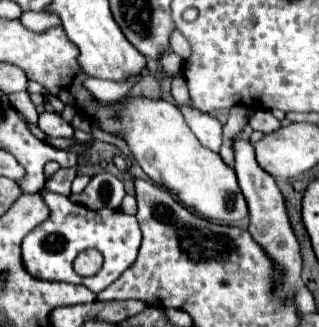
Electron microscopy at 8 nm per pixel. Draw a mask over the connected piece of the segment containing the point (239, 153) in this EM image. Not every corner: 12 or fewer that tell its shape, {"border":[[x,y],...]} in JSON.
{"border":[[235,139],[249,233],[281,267],[279,291],[301,283],[299,243],[275,179]]}

